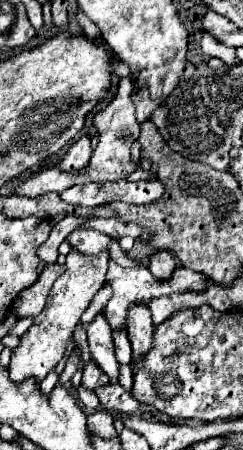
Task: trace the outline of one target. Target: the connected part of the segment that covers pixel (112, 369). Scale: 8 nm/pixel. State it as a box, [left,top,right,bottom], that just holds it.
[88,313,120,385]

